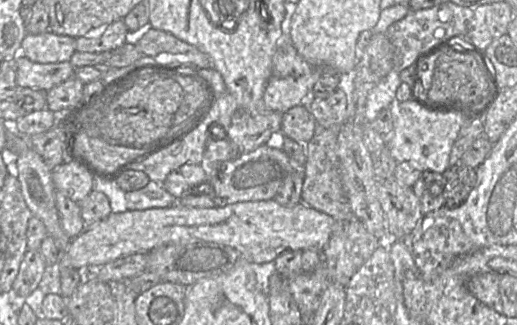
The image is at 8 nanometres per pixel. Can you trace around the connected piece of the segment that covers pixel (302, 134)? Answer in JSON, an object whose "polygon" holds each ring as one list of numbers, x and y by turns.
{"polygon":[[297,105,283,113,281,130,287,137,305,145,314,136,316,120,308,109]]}

